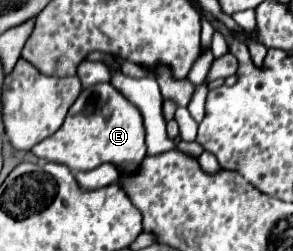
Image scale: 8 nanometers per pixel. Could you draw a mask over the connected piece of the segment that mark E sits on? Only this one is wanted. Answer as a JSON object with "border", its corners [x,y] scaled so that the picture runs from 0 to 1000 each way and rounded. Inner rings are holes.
{"border":[[[334,335],[321,351],[307,343],[300,359],[273,367],[266,398],[232,438],[218,494],[177,542],[164,542],[164,558],[123,574],[109,606],[130,629],[225,653],[246,685],[314,677],[355,645],[389,653],[410,685],[457,685],[498,622],[485,462],[451,406],[382,351],[382,335]],[[430,653],[451,669],[430,669]]]}

